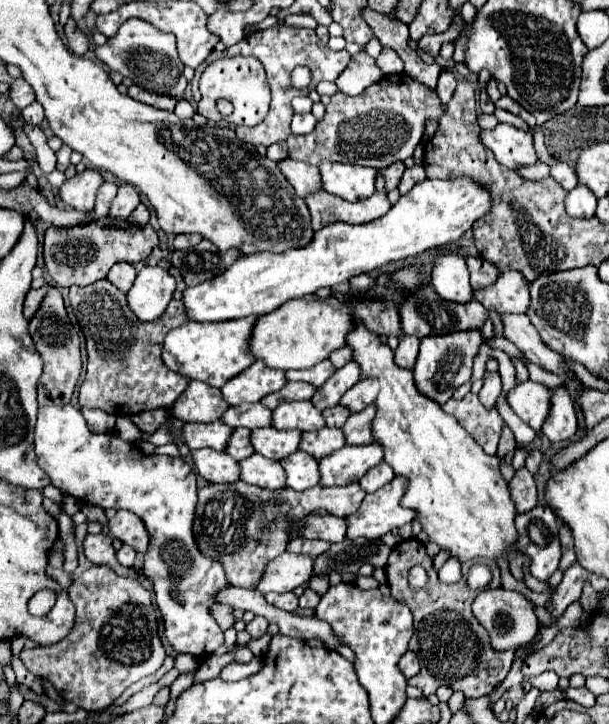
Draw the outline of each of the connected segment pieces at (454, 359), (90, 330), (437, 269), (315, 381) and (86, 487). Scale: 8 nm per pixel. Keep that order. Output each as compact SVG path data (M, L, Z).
M455 331L449 335L435 335L421 339L417 363L413 367L415 383L423 395L443 405L451 399L451 393L457 385L463 385L471 377L473 359L479 353L479 347L483 345L483 333L481 331Z
M101 279L89 287L71 287L69 299L71 299L73 313L75 313L79 325L85 333L85 339L87 339L87 373L85 373L85 381L81 383L81 389L79 389L79 405L103 409L113 415L135 415L135 413L159 409L159 407L169 409L177 401L177 397L185 391L185 387L189 385L187 377L173 373L161 361L163 337L171 329L175 329L187 321L185 311L183 311L183 303L179 299L173 299L169 303L169 307L165 309L165 315L161 315L161 319L151 321L151 323L143 323L129 309L125 293L121 293L107 279Z
M441 255L431 269L431 287L447 301L467 303L473 299L469 271L461 255Z
M325 359L309 369L285 371L285 377L287 377L287 381L305 381L305 383L311 383L315 387L321 387L329 379L329 375L333 375L333 371L335 371L335 367L331 365L329 359Z
M71 405L39 407L37 425L35 425L35 453L37 453L37 465L51 477L51 485L55 485L57 489L97 507L127 509L141 517L151 537L141 573L153 583L155 601L165 625L165 633L163 633L165 639L169 641L175 653L189 653L197 659L203 659L213 651L217 651L223 645L223 631L213 619L211 607L215 603L215 595L225 587L229 587L229 581L225 579L225 571L221 563L209 559L207 555L199 555L197 551L197 543L193 539L197 483L191 467L181 457L171 459L163 455L145 455L135 445L121 441L113 433L107 435L89 433L81 411Z

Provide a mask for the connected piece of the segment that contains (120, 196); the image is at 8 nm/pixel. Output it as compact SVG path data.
M119 185L119 191L113 199L113 205L109 207L109 215L117 219L127 219L131 211L139 205L139 195L133 185Z

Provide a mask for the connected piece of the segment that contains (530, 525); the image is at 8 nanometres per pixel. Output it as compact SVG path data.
M537 505L533 507L531 511L527 513L521 513L515 517L515 527L517 527L517 549L531 559L531 565L529 565L529 573L533 577L537 577L539 581L547 581L553 571L557 569L559 565L559 559L561 559L561 545L559 545L559 527L557 527L557 517L555 513L549 509L549 507L543 507L543 505Z

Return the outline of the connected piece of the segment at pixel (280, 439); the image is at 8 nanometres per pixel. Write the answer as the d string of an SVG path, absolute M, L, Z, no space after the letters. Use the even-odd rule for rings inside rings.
M261 427L251 431L251 443L255 453L261 453L267 459L285 459L297 451L301 441L301 431L277 431L273 427Z

